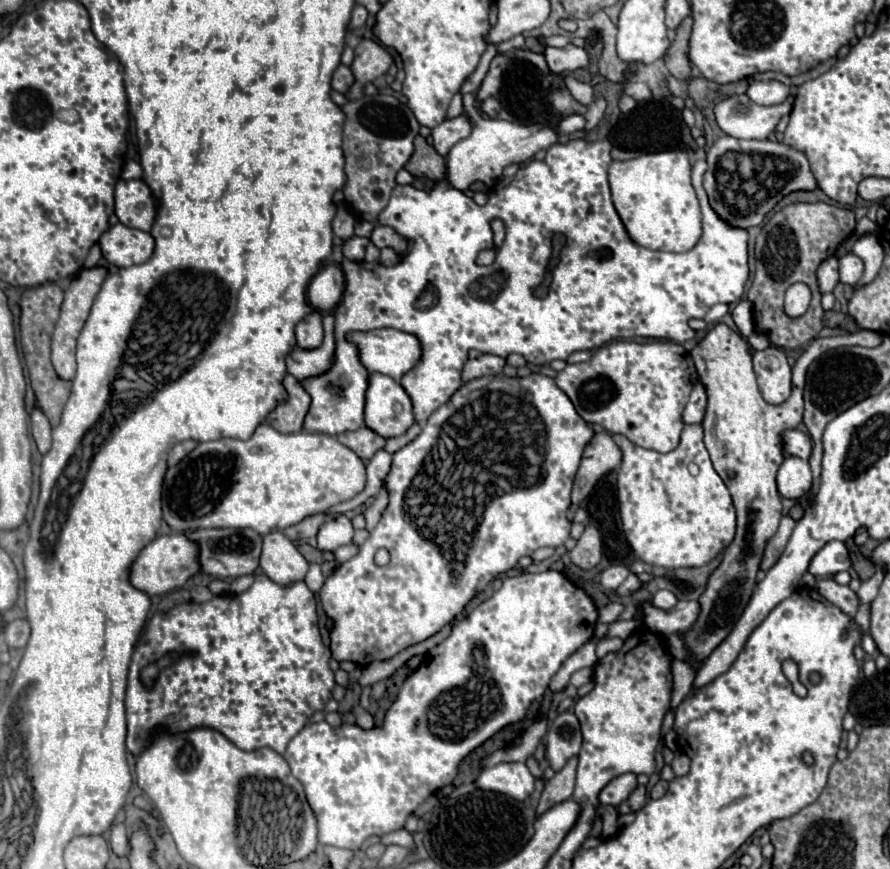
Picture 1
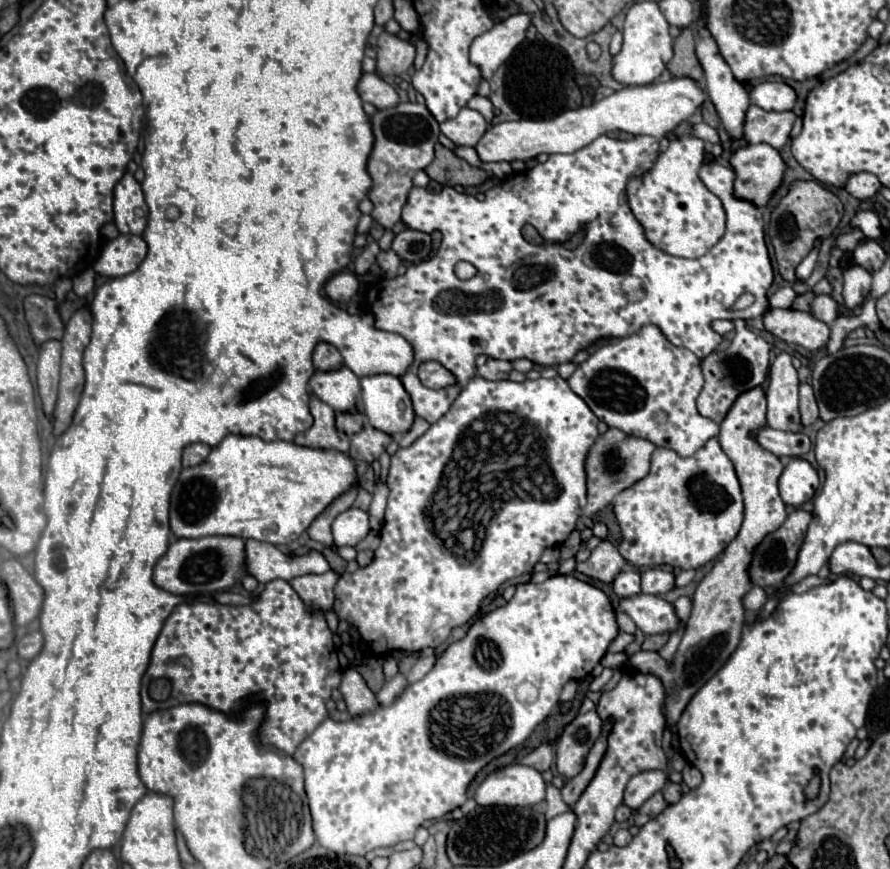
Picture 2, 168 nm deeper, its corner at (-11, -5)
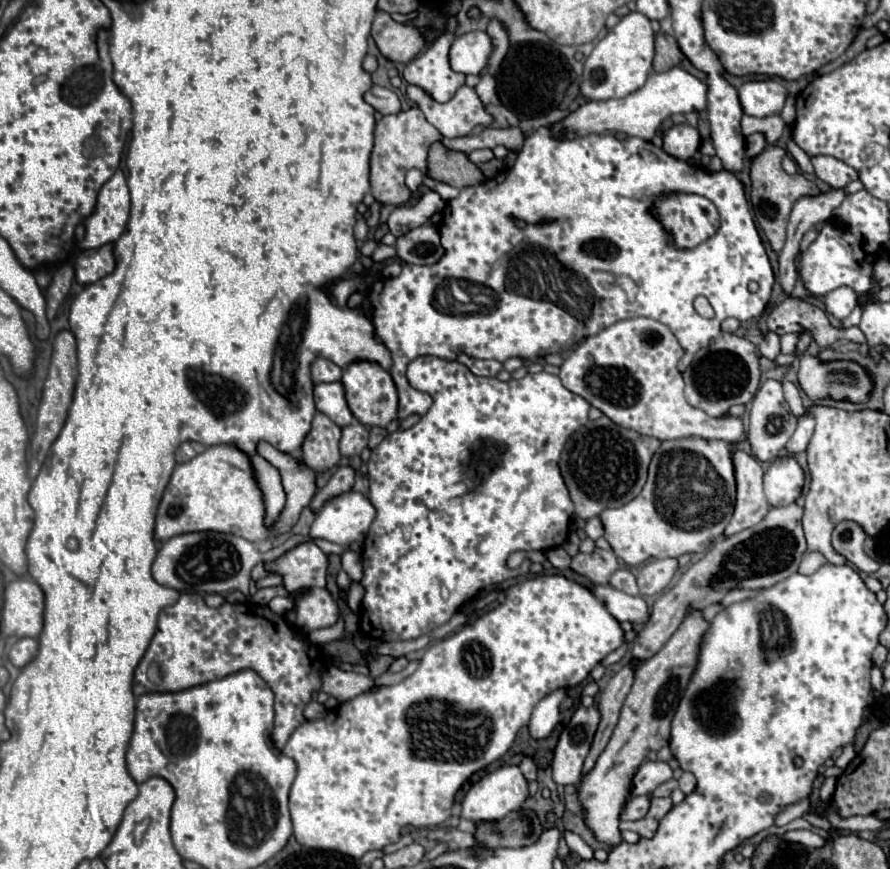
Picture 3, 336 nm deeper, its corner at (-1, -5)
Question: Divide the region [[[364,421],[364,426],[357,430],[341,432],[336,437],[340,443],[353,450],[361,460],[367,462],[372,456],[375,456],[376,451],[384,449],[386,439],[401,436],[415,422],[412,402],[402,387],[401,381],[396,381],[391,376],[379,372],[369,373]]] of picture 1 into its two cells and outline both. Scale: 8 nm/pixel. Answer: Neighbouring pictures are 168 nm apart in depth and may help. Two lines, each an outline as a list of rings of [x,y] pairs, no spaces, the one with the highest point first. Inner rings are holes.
[[[379,372],[369,373],[364,421],[385,439],[401,436],[414,424],[412,402],[401,381]]]
[[[366,425],[357,428],[357,430],[341,432],[336,437],[340,443],[353,450],[364,462],[370,461],[376,451],[384,449],[386,443],[383,436],[376,434]]]

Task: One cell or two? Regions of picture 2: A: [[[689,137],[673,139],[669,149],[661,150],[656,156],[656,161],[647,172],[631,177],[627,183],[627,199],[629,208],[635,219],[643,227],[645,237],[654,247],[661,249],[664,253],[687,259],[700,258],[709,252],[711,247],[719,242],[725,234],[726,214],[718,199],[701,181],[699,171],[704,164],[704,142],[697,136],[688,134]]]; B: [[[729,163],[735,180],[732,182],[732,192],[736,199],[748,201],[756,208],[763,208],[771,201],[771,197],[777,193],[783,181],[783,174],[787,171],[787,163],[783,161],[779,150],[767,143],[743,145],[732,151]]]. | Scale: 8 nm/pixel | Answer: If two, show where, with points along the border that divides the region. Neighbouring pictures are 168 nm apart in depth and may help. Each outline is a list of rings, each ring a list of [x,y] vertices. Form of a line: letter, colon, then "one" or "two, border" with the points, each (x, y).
A: one
B: one

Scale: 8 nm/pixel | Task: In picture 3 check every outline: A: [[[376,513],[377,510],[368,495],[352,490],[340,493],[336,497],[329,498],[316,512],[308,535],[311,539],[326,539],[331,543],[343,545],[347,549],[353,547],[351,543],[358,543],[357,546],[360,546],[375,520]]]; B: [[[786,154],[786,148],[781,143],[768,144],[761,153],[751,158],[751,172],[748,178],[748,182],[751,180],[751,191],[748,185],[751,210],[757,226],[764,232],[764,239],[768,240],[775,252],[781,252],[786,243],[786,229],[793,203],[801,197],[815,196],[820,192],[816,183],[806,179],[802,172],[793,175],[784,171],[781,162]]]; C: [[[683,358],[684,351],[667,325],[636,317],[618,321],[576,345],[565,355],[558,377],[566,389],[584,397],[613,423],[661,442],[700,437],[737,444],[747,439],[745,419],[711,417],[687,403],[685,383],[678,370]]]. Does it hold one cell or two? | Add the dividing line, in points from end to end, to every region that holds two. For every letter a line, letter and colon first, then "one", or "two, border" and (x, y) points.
A: one
B: one
C: one

